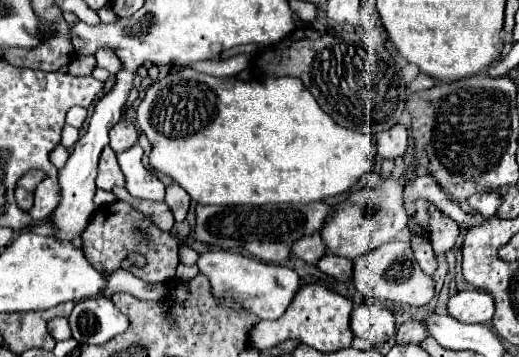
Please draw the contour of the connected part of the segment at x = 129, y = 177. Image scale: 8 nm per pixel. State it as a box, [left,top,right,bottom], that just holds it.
[117,143,165,201]

